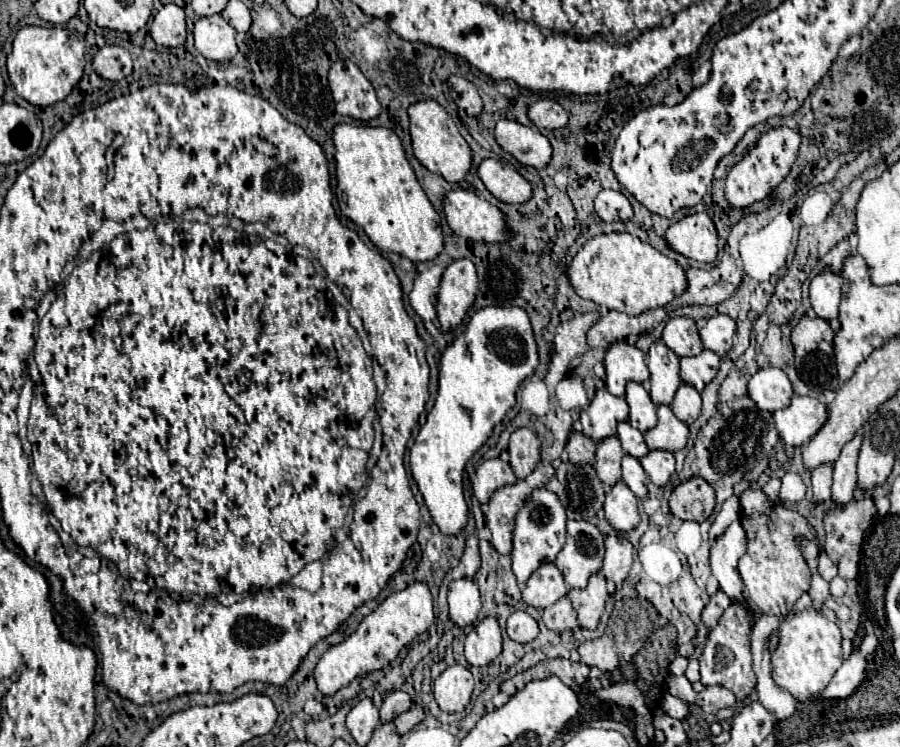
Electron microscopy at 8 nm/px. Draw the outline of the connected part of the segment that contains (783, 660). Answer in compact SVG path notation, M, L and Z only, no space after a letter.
M814 608L798 612L782 620L780 642L772 652L774 680L786 688L796 700L816 700L818 692L832 680L834 672L842 664L842 634L838 626L818 614Z

